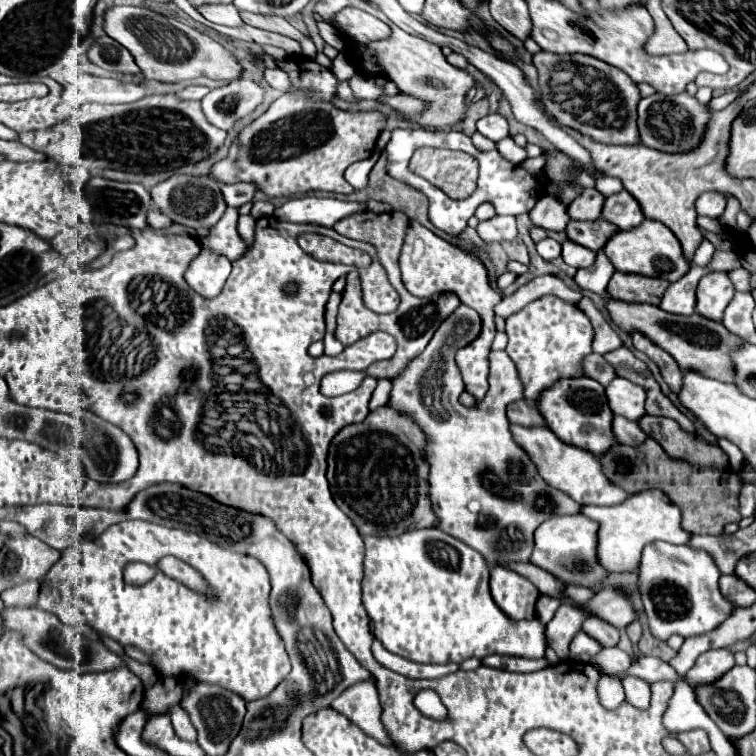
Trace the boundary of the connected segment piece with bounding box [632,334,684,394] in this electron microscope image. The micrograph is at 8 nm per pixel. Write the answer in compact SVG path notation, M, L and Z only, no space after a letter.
M634 334L632 342L634 342L634 348L636 348L636 350L644 352L650 360L654 360L654 362L658 364L660 374L662 374L662 380L670 386L670 390L672 390L674 394L680 394L682 376L684 376L684 374L682 374L682 370L678 368L676 360L674 360L668 352L664 352L662 348L654 346L648 338L642 338L642 334Z

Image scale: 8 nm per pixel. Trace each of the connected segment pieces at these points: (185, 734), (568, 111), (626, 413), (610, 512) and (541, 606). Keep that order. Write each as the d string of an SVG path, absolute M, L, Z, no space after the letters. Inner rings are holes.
M178 704L170 706L170 716L172 716L172 726L174 726L174 732L178 738L182 740L196 740L196 728L188 716L188 712Z
M538 52L532 62L540 72L540 102L560 126L572 128L604 144L640 144L640 134L636 128L636 106L640 102L640 92L628 74L584 54L558 56Z
M616 376L608 386L606 386L606 398L608 406L616 416L624 416L628 420L638 420L642 418L644 412L644 388L638 384L632 384L630 380L624 380Z
M644 490L614 506L582 506L582 514L600 524L596 560L612 572L638 570L640 552L650 542L664 540L670 544L688 544L690 540L690 534L680 526L680 508L670 502L662 490Z
M540 596L538 602L536 602L536 618L540 620L550 620L554 616L554 612L558 610L562 602L558 598L552 598L552 596Z

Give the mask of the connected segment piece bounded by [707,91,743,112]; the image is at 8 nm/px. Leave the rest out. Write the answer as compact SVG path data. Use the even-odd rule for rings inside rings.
M739 91L735 93L727 93L727 95L725 94L716 98L712 98L707 106L712 112L721 110L728 106L728 104L732 103L736 98L740 97L742 94L743 91Z

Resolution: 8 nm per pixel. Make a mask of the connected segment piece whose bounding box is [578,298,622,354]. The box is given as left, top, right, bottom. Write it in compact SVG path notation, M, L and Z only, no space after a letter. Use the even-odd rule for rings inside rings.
M582 298L578 308L590 318L592 328L594 328L594 342L592 342L592 350L598 354L606 354L612 352L614 348L622 346L620 336L610 328L610 324L604 320L604 316L594 308L594 304L588 298Z

